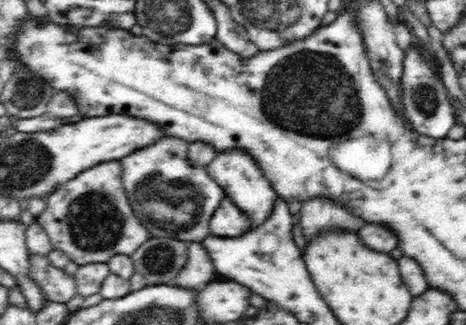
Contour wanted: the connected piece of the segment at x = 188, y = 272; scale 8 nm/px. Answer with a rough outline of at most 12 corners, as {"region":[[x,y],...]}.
{"region":[[200,242],[172,283],[202,290],[215,282],[214,263]]}

